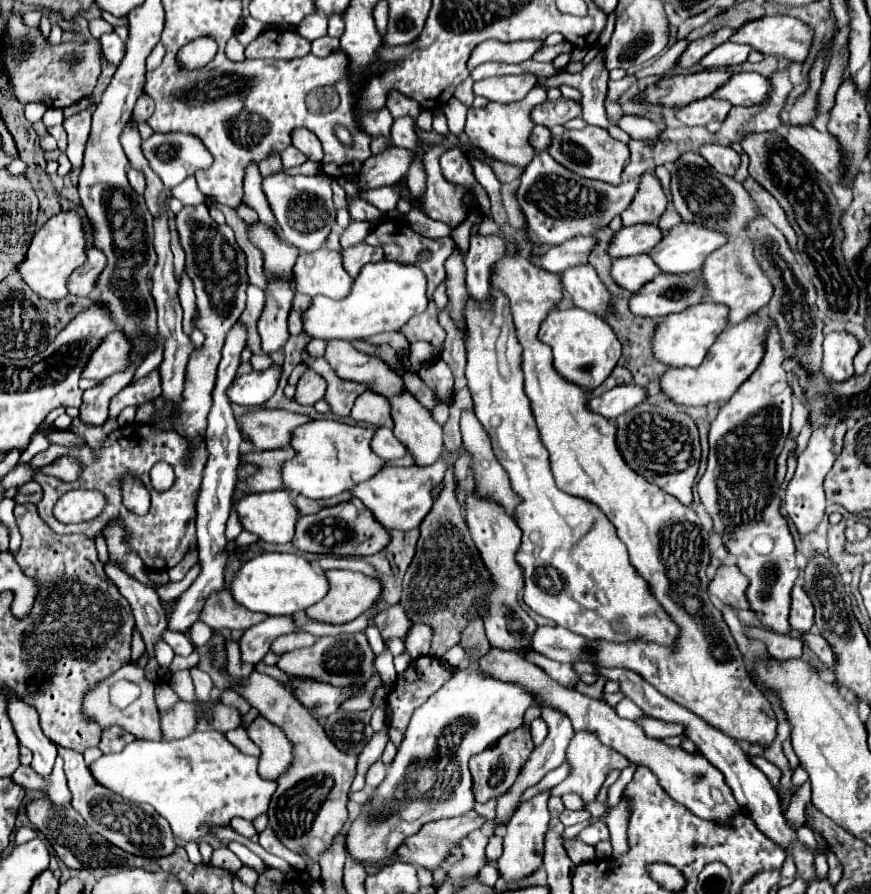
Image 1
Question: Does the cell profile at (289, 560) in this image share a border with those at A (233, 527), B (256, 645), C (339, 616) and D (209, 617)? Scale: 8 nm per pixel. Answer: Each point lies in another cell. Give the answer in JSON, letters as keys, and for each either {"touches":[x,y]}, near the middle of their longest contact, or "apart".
{"A":"apart","B":{"touches":[278,615]},"C":{"touches":[325,594]},"D":{"touches":[243,606]}}

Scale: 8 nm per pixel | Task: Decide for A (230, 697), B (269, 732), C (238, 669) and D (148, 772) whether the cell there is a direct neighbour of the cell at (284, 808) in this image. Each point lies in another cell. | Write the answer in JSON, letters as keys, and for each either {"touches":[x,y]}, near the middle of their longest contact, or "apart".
{"A":{"touches":[242,697]},"B":{"touches":[287,737]},"C":{"touches":[246,677]},"D":{"touches":[271,796]}}

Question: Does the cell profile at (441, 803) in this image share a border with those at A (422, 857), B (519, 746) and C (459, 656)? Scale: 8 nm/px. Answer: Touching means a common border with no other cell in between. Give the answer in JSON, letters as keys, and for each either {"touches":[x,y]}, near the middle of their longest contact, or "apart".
{"A":{"touches":[433,820]},"B":{"touches":[482,751]},"C":{"touches":[463,668]}}

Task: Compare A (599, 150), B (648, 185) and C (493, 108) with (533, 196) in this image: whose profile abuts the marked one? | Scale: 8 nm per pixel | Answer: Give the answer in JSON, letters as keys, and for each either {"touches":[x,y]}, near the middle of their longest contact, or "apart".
{"A":{"touches":[577,173]},"B":{"touches":[631,200]},"C":{"touches":[530,161]}}

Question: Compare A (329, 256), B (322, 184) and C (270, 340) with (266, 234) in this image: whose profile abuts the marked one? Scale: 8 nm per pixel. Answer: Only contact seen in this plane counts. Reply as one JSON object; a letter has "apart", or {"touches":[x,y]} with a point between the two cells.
{"A":{"touches":[293,265]},"B":{"touches":[289,242]},"C":{"touches":[278,276]}}

